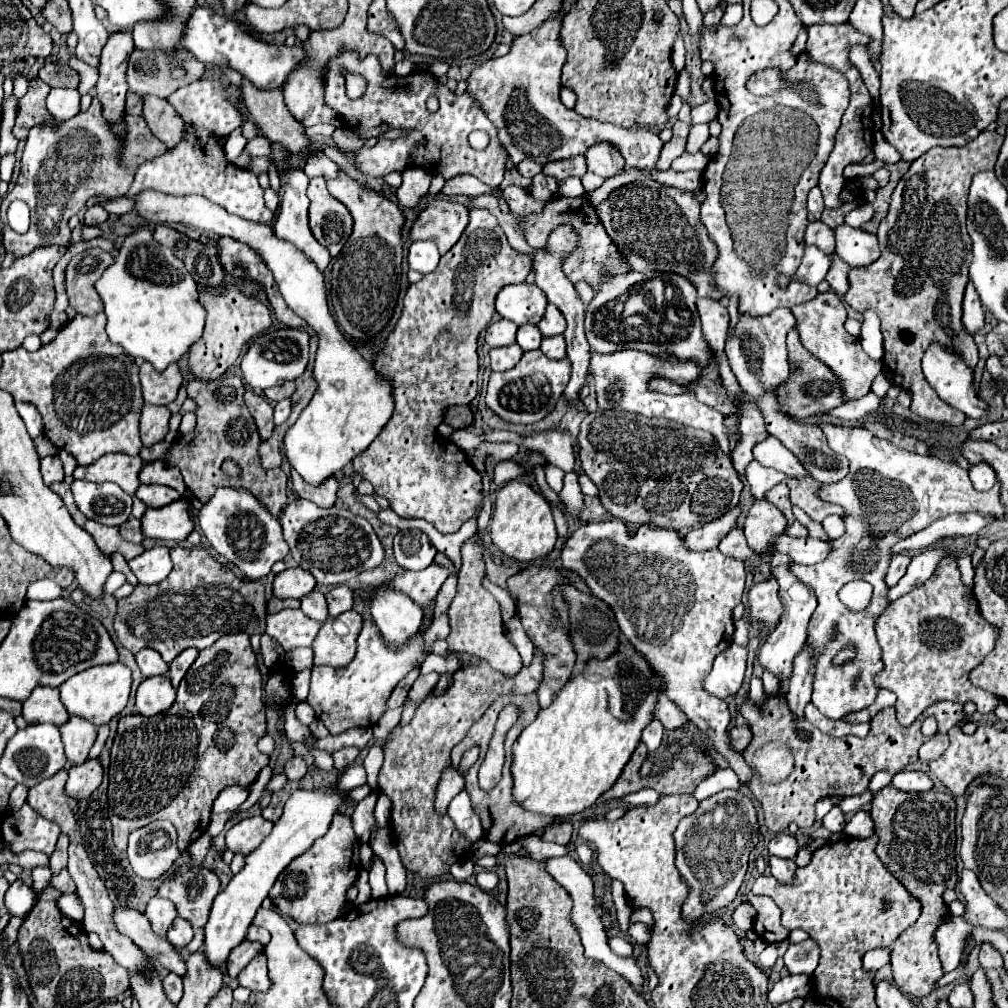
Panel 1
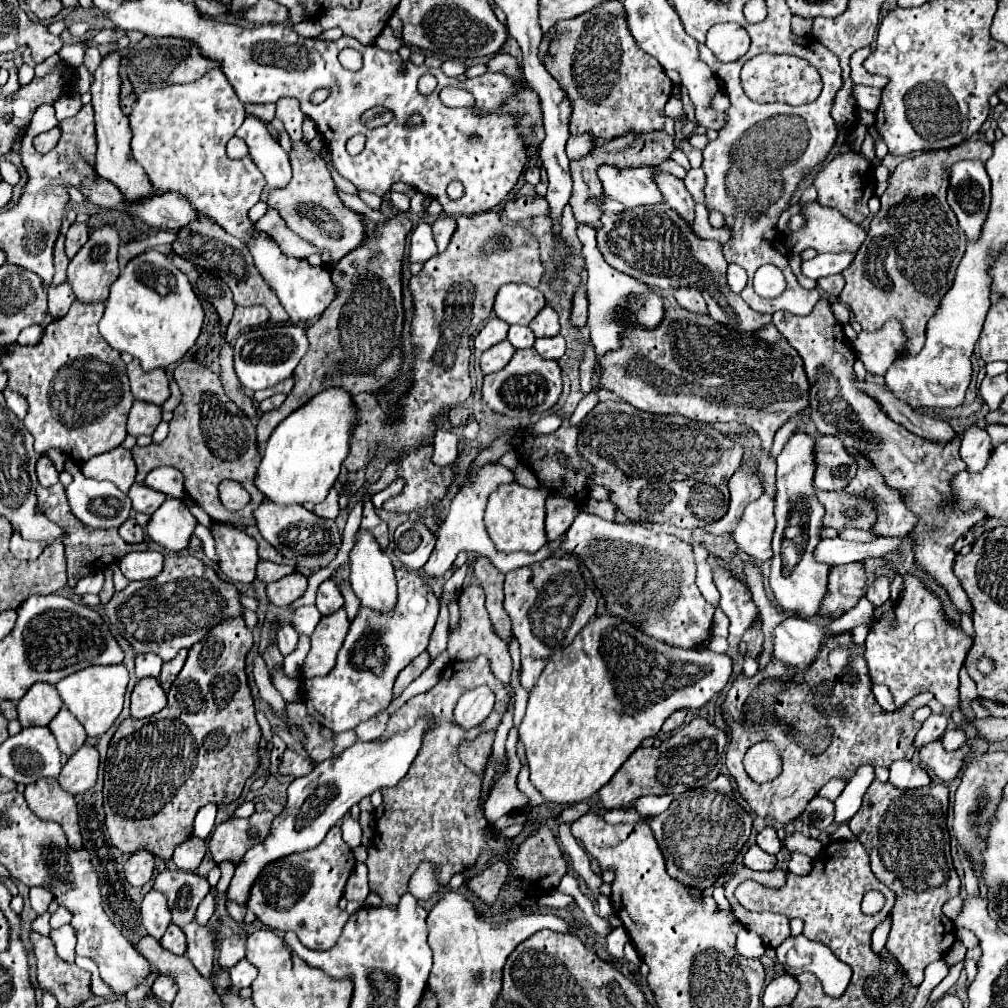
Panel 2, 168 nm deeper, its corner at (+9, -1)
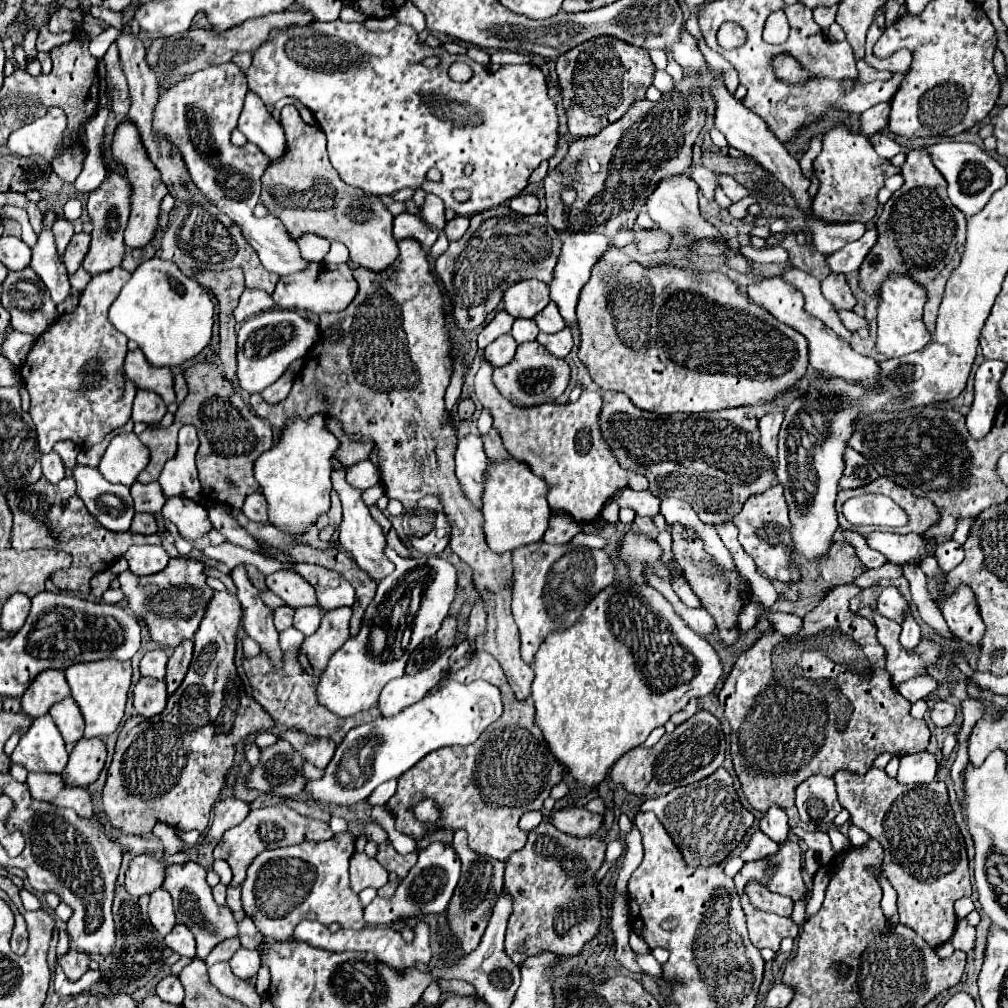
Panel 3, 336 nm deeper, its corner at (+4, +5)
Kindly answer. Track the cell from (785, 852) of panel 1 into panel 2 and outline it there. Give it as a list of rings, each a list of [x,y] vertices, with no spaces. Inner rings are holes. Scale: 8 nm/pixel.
[[[767,826],[763,832],[759,832],[757,846],[761,846],[767,854],[777,854],[781,850],[781,840],[779,840],[773,826]]]

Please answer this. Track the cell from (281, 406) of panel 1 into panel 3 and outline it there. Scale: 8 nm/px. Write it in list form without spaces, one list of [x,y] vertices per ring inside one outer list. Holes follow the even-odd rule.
[[[286,370],[286,374],[282,374],[282,378],[278,378],[278,382],[274,382],[274,384],[270,384],[266,390],[262,390],[260,396],[262,396],[268,404],[276,404],[276,402],[284,400],[284,398],[290,394],[292,382],[294,382],[294,374],[292,374],[290,370]]]

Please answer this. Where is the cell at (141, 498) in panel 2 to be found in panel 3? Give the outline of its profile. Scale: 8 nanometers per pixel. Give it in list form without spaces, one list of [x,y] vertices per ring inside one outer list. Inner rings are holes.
[[[134,482],[132,484],[132,498],[134,498],[136,512],[150,512],[150,514],[160,512],[164,506],[164,500],[166,500],[158,482],[150,482],[150,484]]]

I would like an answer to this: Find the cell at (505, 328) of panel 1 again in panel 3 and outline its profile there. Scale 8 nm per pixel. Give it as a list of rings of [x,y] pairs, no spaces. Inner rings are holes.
[[[506,310],[498,312],[498,314],[484,326],[484,330],[478,334],[478,348],[484,350],[484,348],[486,348],[490,342],[494,342],[498,336],[508,334],[512,324],[514,324],[514,318],[512,318]]]

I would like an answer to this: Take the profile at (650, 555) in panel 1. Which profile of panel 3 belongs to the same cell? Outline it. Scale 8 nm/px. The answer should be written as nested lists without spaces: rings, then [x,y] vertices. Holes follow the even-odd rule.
[[[626,532],[624,534],[624,546],[622,546],[622,556],[630,566],[630,578],[634,582],[644,582],[642,578],[642,570],[644,570],[644,562],[650,564],[662,578],[670,580],[668,574],[670,570],[666,566],[660,564],[660,546],[658,542],[654,542],[650,536],[646,534],[634,534],[634,532]]]

